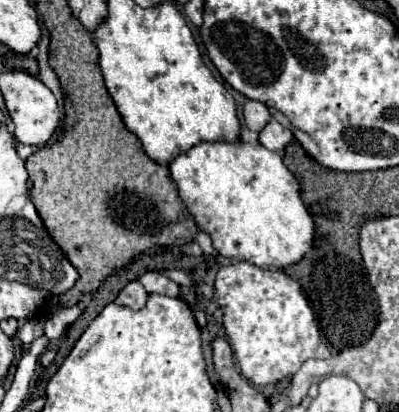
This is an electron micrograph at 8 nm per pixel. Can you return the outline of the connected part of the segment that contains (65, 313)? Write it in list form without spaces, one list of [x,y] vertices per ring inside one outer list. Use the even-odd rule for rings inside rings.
[[[71,305],[71,307],[63,307],[53,311],[47,319],[45,319],[45,335],[49,341],[57,341],[65,329],[83,313],[81,305]]]

